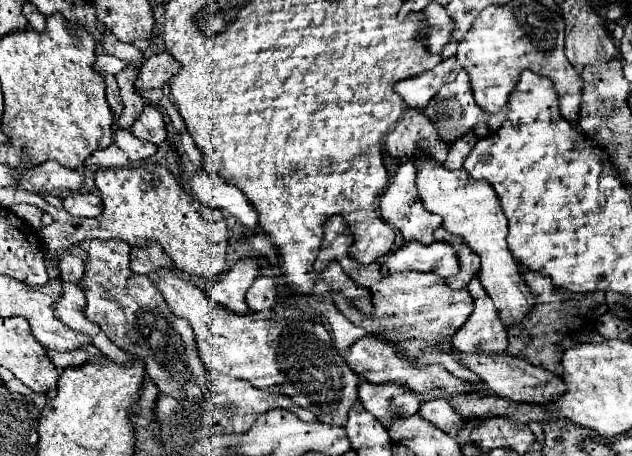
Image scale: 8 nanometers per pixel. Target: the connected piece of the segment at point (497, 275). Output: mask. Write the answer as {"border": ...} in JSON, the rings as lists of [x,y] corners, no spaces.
{"border":[[[415,155],[413,159],[417,165],[417,191],[421,195],[423,205],[431,213],[441,215],[443,227],[449,233],[463,237],[469,249],[481,257],[481,285],[493,299],[505,327],[519,323],[529,313],[535,301],[525,281],[521,279],[519,263],[507,247],[507,217],[501,209],[501,201],[495,189],[487,181],[475,181],[465,169],[447,169],[429,155]]]}

